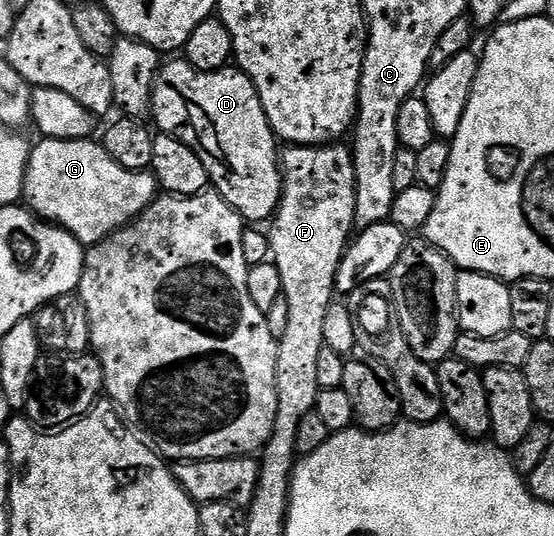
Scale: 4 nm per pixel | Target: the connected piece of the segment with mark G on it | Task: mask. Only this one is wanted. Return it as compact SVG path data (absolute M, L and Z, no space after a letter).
M47 139L34 142L25 174L24 202L38 219L62 227L83 245L92 245L114 235L149 208L158 198L157 179L149 171L128 171L119 165L100 142L88 139Z

